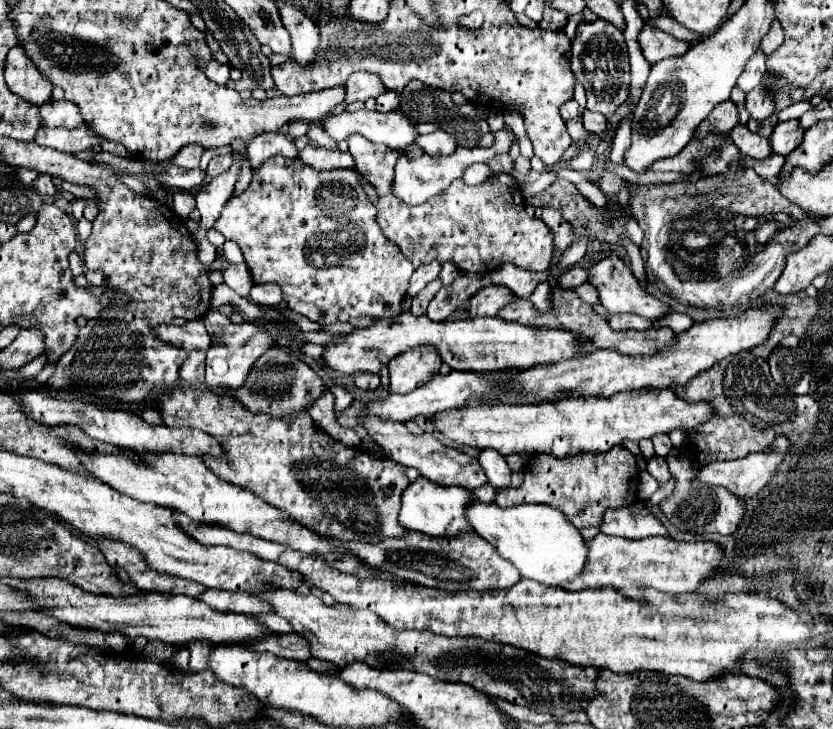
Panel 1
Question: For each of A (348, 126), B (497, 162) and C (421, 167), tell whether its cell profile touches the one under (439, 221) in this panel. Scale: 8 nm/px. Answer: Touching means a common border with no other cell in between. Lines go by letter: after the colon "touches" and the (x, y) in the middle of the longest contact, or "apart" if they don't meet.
A: touches (373, 142)
B: touches (502, 172)
C: touches (405, 200)

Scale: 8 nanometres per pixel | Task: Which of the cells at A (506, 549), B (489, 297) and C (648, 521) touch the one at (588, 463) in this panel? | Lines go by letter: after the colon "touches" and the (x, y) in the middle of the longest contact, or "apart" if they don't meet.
A: touches (541, 504)
B: apart
C: touches (614, 507)

